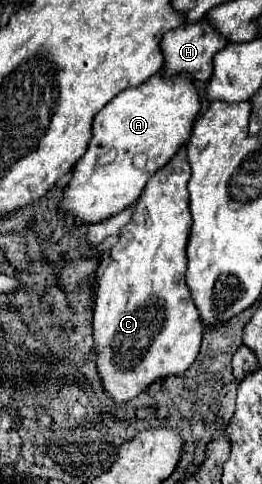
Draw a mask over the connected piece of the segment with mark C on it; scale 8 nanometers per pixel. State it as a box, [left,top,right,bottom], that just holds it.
[93,145,203,403]

